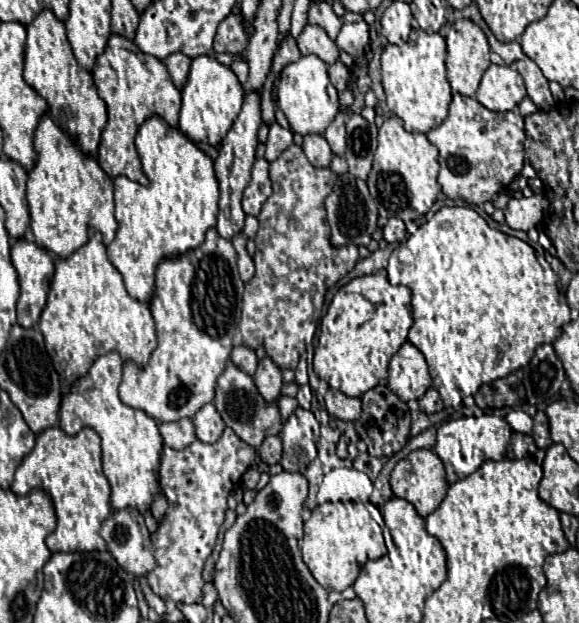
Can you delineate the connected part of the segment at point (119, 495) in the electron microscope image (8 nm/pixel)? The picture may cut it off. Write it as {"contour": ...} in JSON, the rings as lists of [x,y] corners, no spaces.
{"contour":[[[117,352],[99,356],[89,374],[75,382],[69,394],[61,402],[61,428],[67,436],[79,434],[83,428],[93,428],[101,438],[103,448],[103,472],[111,484],[111,506],[117,512],[119,508],[135,508],[141,514],[151,510],[151,504],[161,496],[159,486],[159,458],[163,450],[163,440],[157,430],[157,422],[141,410],[125,406],[119,400],[119,382],[121,382],[123,360]]]}

